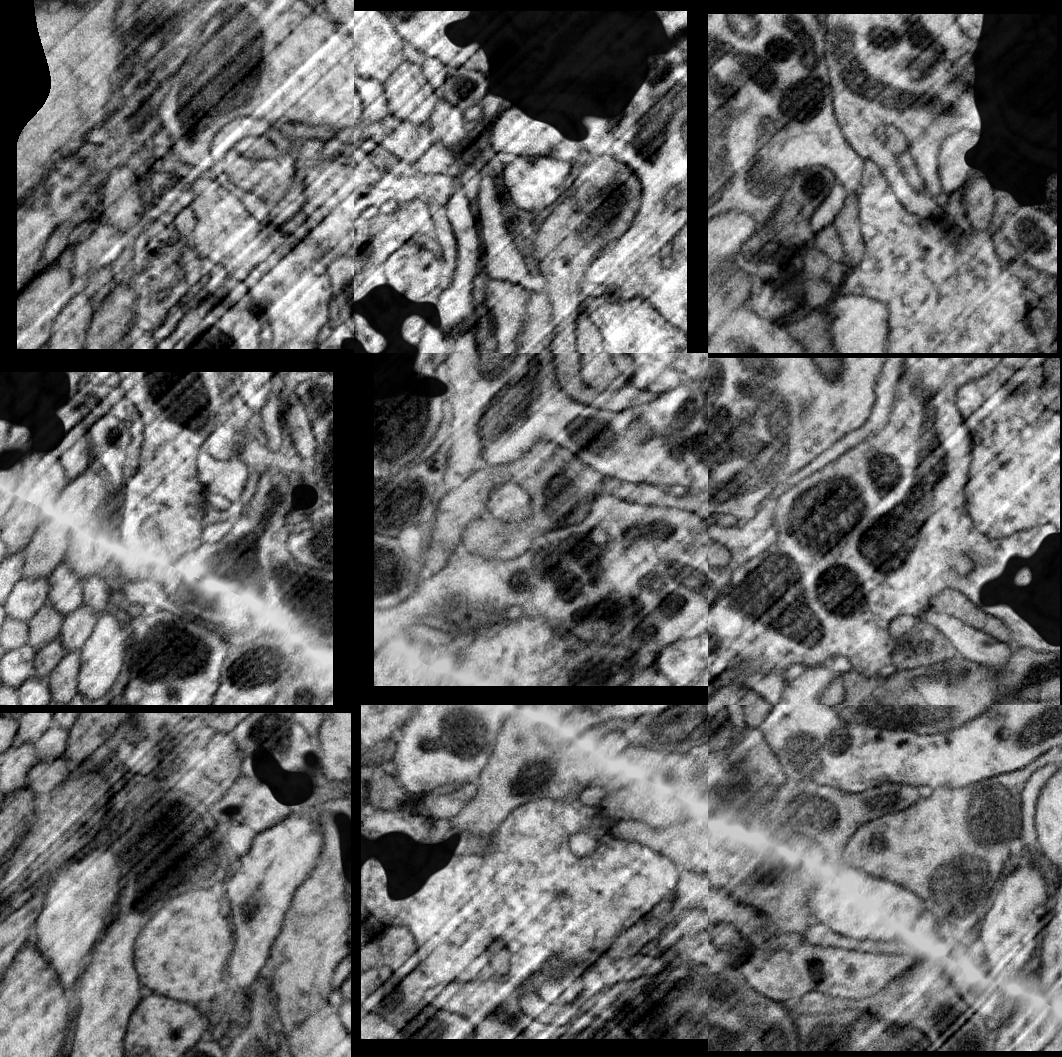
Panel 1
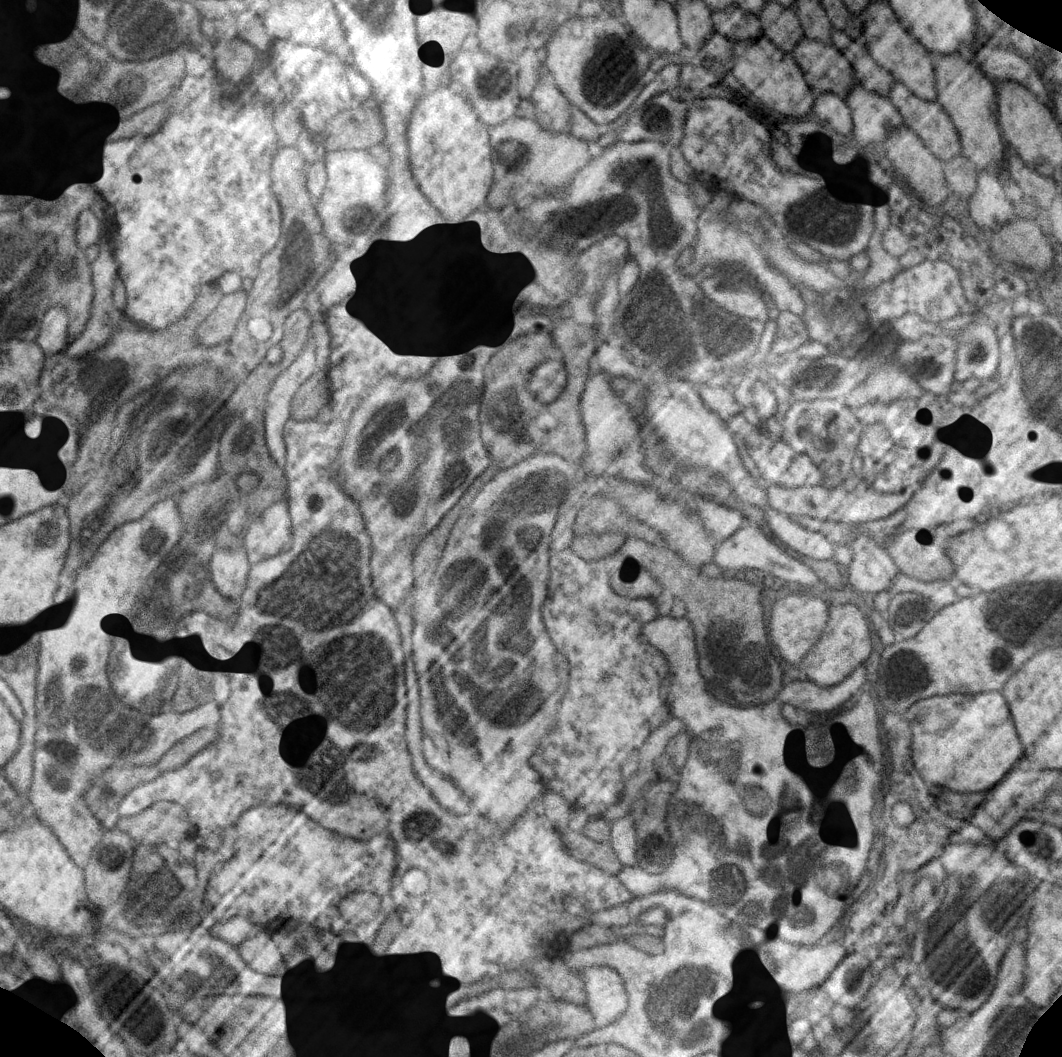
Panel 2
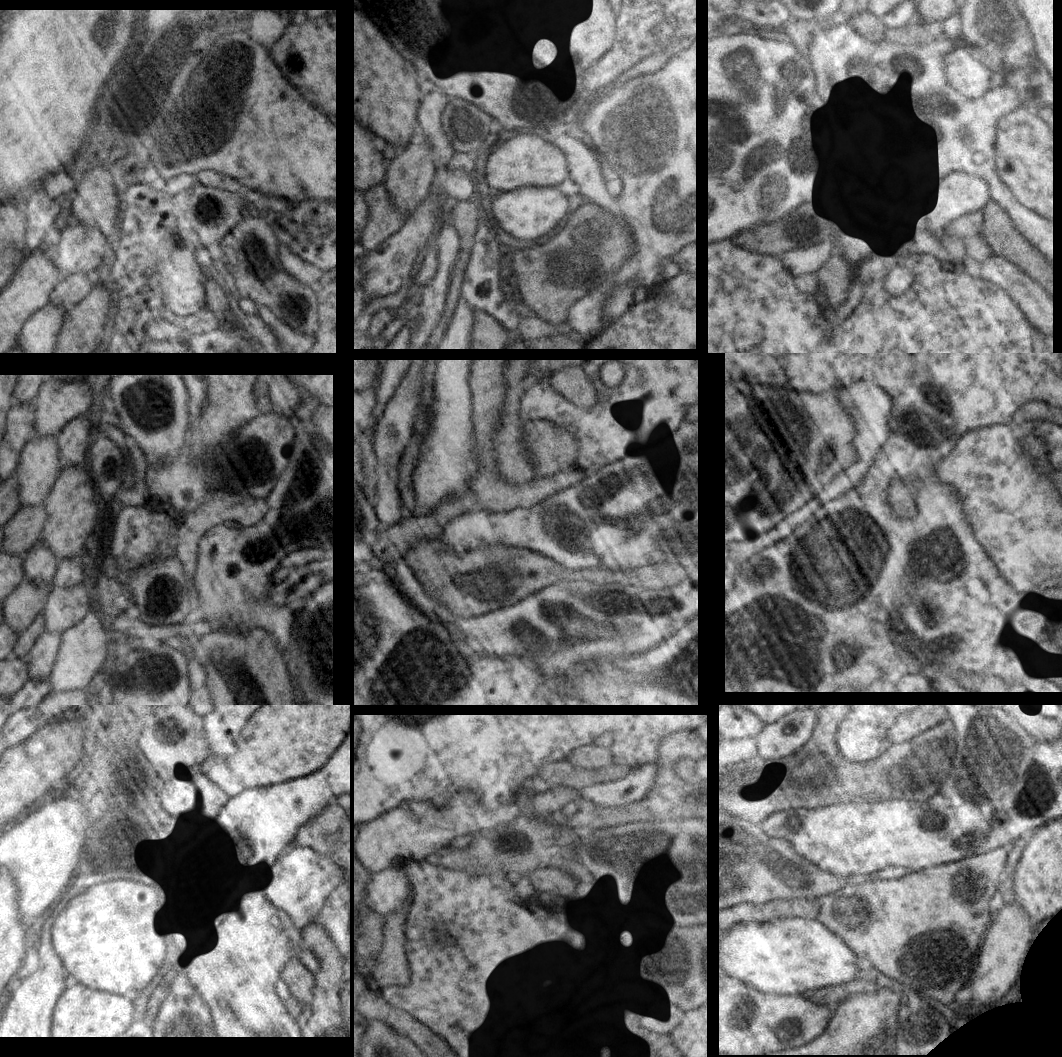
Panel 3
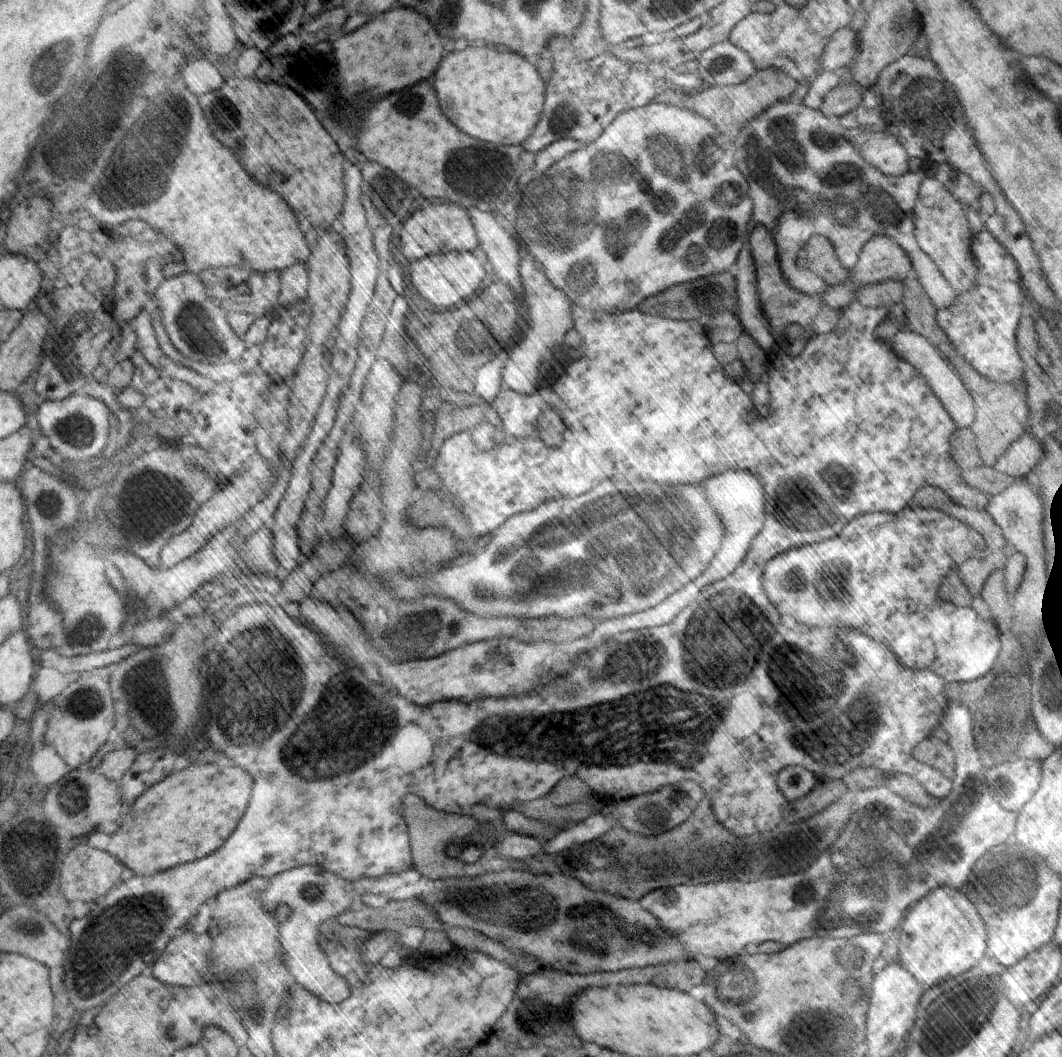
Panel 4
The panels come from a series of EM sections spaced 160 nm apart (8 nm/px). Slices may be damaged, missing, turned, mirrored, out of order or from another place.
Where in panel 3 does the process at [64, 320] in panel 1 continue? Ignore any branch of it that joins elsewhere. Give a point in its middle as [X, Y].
[38, 340]

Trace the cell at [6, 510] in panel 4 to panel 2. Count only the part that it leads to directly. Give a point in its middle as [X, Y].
[771, 75]

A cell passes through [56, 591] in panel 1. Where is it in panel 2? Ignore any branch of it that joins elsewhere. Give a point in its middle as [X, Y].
[737, 25]

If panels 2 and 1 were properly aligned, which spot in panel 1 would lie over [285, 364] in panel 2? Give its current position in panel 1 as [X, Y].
[617, 723]

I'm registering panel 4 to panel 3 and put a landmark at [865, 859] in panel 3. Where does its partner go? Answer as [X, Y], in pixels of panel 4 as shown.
[745, 935]

